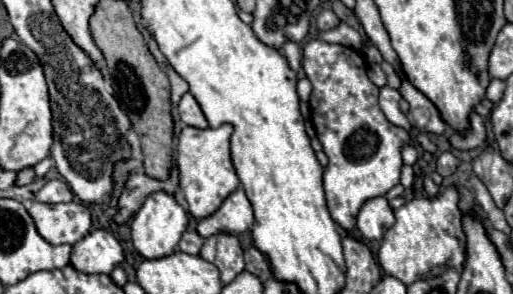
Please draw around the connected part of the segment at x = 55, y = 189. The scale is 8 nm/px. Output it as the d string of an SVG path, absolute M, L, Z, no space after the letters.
M49 180L35 196L37 202L71 202L73 192L63 180Z

